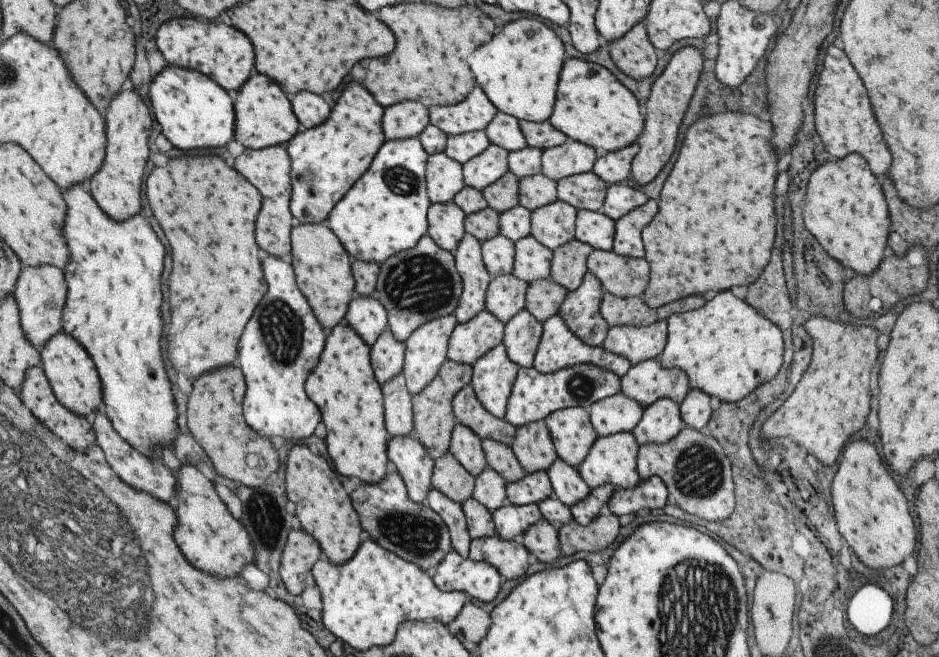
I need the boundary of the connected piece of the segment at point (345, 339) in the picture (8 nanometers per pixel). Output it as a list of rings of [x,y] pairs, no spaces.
[[[346,322],[333,326],[315,369],[305,382],[306,394],[320,408],[328,428],[326,442],[336,470],[348,478],[376,484],[386,474],[388,441],[384,397],[371,365],[371,347]]]

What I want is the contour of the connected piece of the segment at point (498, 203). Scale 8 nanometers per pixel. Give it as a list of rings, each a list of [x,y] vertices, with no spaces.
[[[508,171],[482,191],[487,206],[503,213],[519,204],[519,178]]]

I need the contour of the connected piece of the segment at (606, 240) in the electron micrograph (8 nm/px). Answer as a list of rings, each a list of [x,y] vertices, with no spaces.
[[[580,209],[575,220],[575,238],[594,249],[613,250],[615,221],[599,211]]]

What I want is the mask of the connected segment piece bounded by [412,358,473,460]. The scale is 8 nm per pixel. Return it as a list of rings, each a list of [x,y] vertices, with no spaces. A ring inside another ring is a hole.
[[[447,358],[430,384],[422,392],[413,395],[412,435],[425,446],[427,453],[434,460],[449,452],[451,434],[457,423],[451,402],[454,395],[471,382],[472,377],[473,365],[454,362]]]

